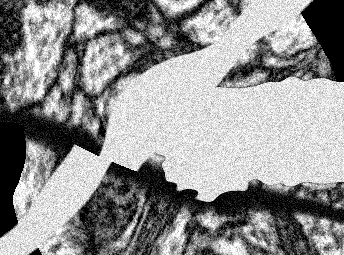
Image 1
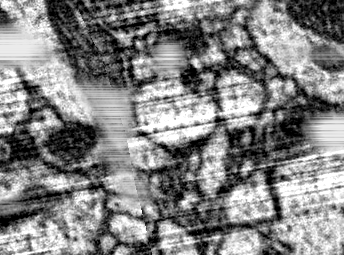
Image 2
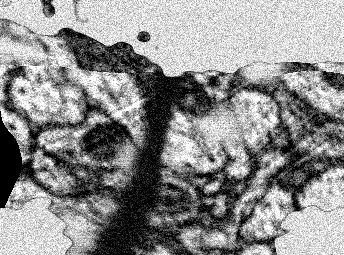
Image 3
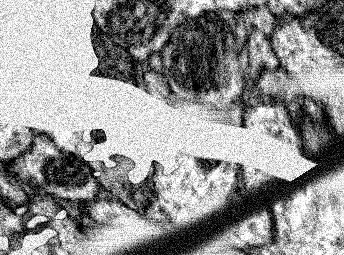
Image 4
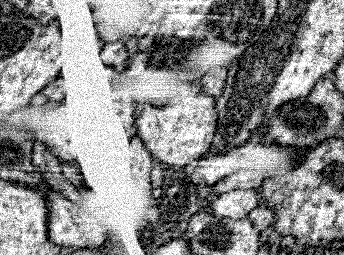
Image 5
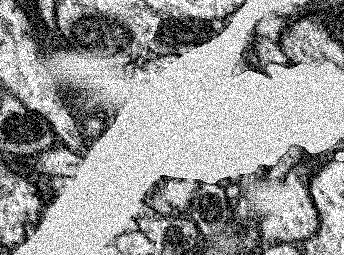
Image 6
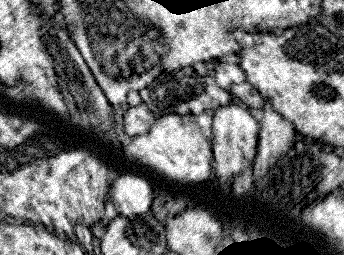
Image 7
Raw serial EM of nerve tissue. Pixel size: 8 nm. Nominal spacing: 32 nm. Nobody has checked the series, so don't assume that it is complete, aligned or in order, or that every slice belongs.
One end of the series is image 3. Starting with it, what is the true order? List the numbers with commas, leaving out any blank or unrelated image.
3, 6, 4, 5, 2, 1, 7

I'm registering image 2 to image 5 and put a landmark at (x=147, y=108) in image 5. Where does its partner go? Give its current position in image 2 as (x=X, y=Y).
(x=204, y=92)

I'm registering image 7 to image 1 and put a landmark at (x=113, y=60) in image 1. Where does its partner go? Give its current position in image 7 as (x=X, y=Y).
(x=228, y=154)

